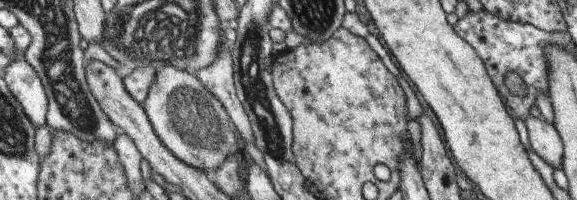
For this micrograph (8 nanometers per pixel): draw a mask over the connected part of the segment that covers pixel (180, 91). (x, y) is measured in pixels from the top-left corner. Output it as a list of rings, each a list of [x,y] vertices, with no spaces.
[[[171,66],[157,70],[155,83],[151,83],[142,106],[165,149],[183,163],[201,169],[212,183],[216,182],[216,169],[230,155],[241,157],[242,144],[234,123],[220,101],[194,74]]]

